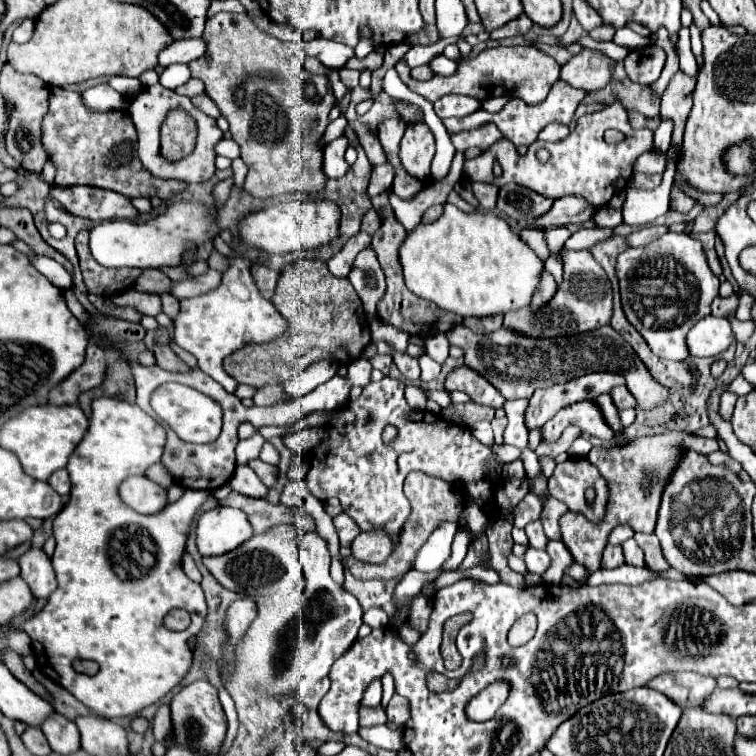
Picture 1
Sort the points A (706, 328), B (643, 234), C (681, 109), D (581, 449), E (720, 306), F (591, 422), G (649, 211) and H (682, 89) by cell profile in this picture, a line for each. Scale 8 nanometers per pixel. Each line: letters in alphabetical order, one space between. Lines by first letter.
A
B
C H
D
E
F
G

